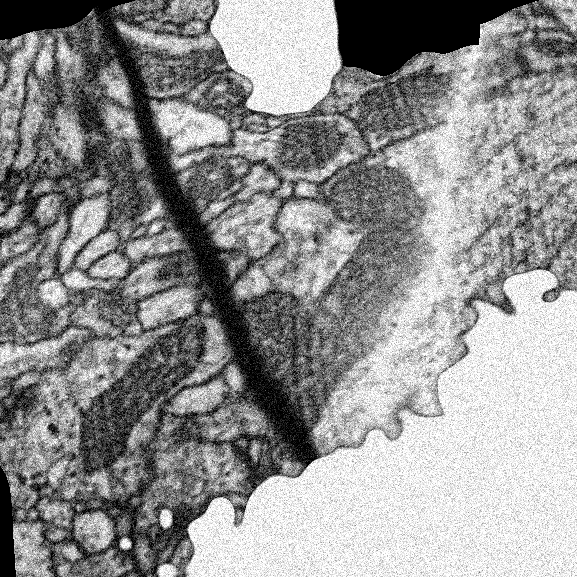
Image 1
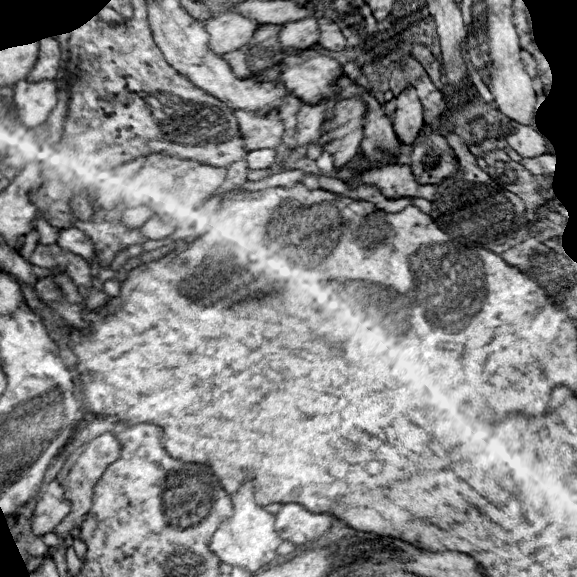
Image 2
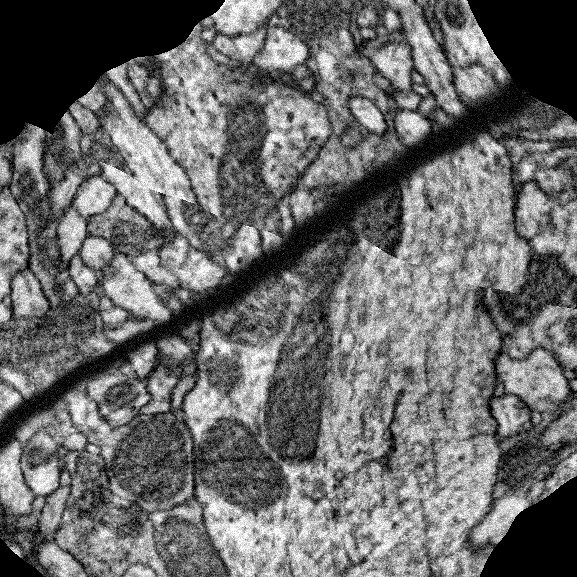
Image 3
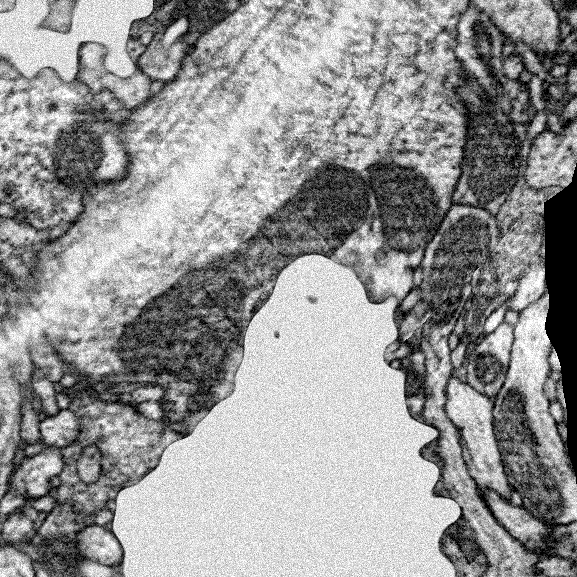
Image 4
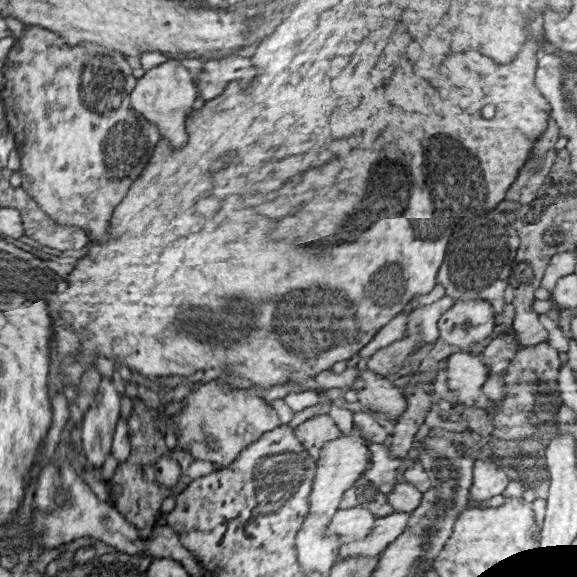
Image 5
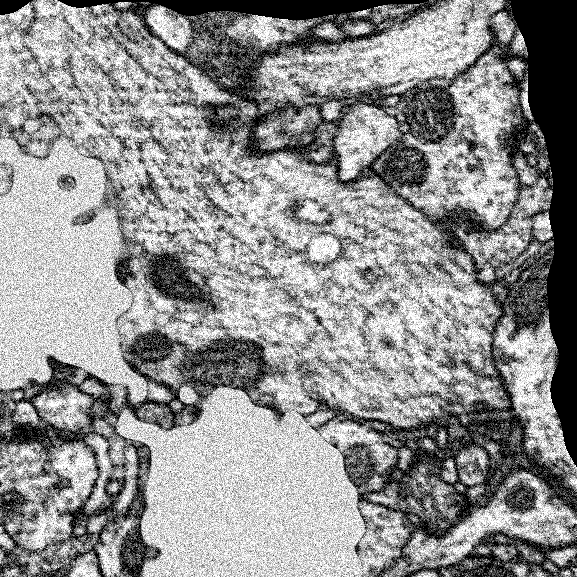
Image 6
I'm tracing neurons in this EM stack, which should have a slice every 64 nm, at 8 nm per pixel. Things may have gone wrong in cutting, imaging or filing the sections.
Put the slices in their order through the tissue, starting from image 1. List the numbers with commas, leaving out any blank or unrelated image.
1, 4, 3, 2, 5, 6

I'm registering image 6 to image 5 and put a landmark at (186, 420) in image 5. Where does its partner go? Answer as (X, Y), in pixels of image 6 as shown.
(375, 454)

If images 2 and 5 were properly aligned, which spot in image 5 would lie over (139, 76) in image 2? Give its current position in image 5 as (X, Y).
(264, 536)

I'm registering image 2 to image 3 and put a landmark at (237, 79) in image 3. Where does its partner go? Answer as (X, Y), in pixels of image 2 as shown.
(75, 76)

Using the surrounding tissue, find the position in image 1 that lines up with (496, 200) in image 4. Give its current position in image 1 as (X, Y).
(355, 113)

